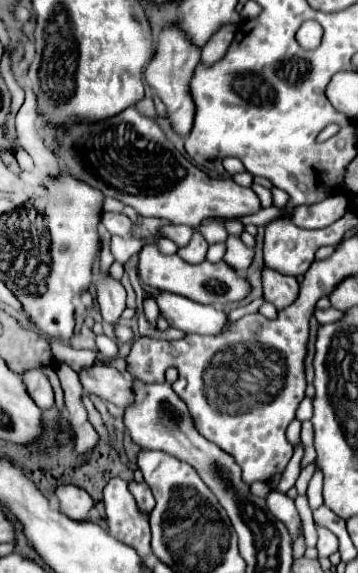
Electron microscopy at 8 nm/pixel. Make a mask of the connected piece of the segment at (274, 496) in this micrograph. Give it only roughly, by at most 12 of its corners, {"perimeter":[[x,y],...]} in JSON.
{"perimeter":[[272,491],[266,505],[298,537],[302,527],[294,501]]}

